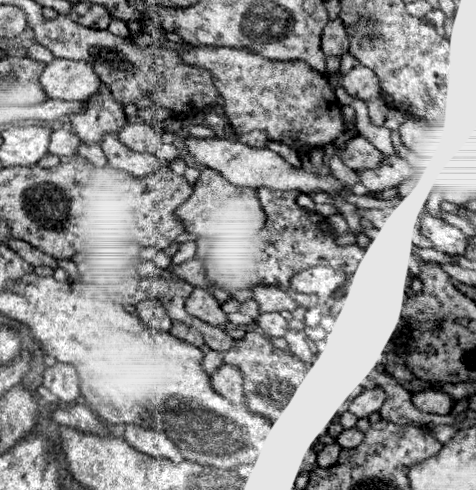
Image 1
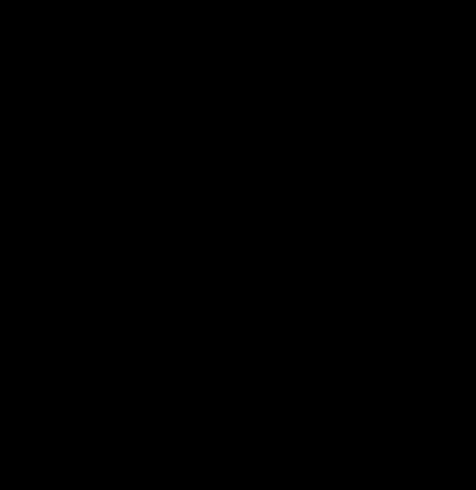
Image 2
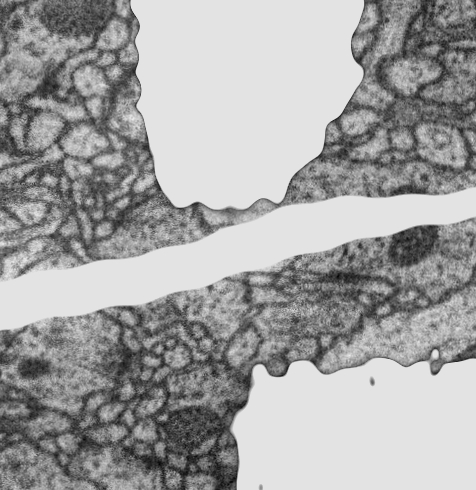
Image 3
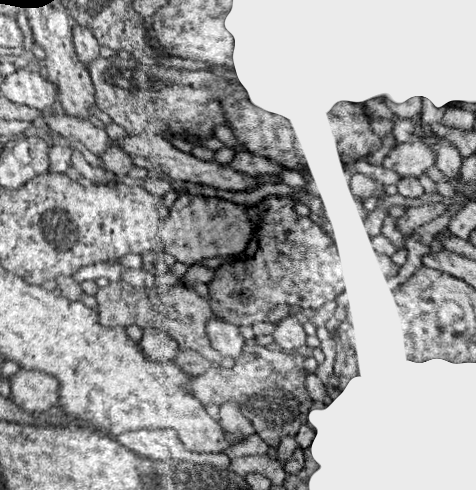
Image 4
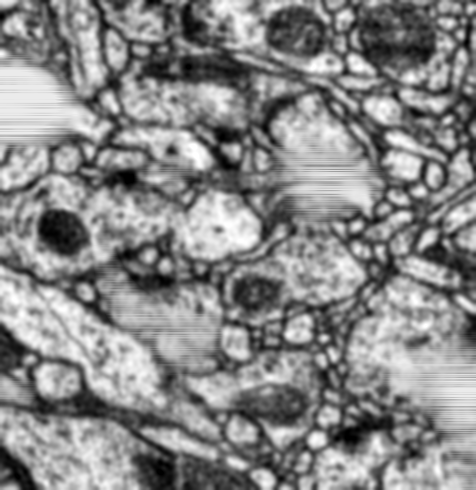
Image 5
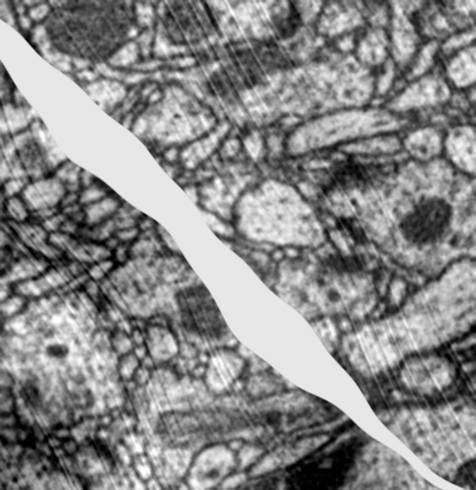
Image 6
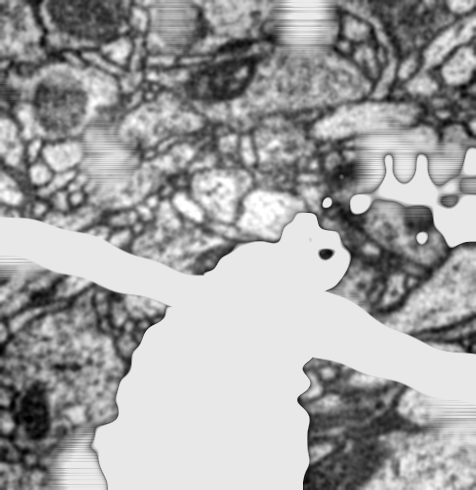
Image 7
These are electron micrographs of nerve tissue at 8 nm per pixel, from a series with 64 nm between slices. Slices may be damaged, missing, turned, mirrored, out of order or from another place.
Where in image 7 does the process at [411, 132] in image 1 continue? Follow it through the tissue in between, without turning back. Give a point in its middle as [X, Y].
[38, 176]

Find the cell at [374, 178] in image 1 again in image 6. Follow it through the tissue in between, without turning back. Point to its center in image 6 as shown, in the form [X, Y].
[50, 226]

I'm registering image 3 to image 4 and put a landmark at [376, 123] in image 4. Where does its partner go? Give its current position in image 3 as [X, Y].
[113, 107]

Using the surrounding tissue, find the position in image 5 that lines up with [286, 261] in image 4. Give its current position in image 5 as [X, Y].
[298, 258]

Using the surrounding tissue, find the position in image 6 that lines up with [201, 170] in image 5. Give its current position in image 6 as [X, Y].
[285, 157]

